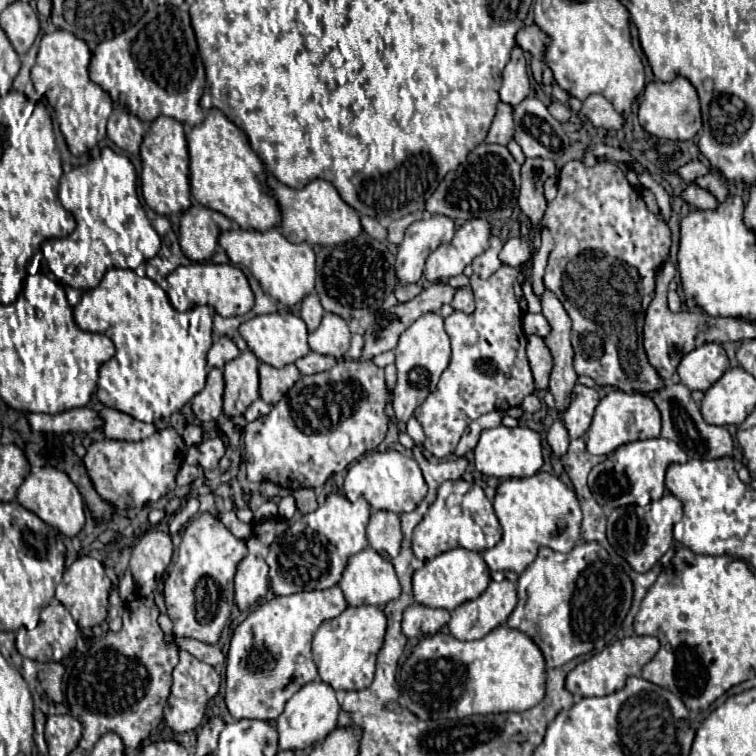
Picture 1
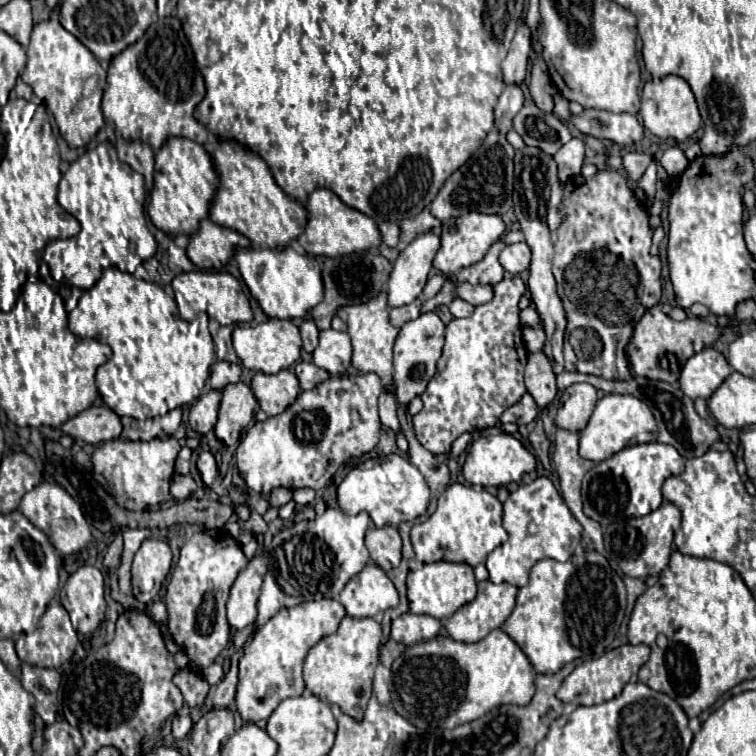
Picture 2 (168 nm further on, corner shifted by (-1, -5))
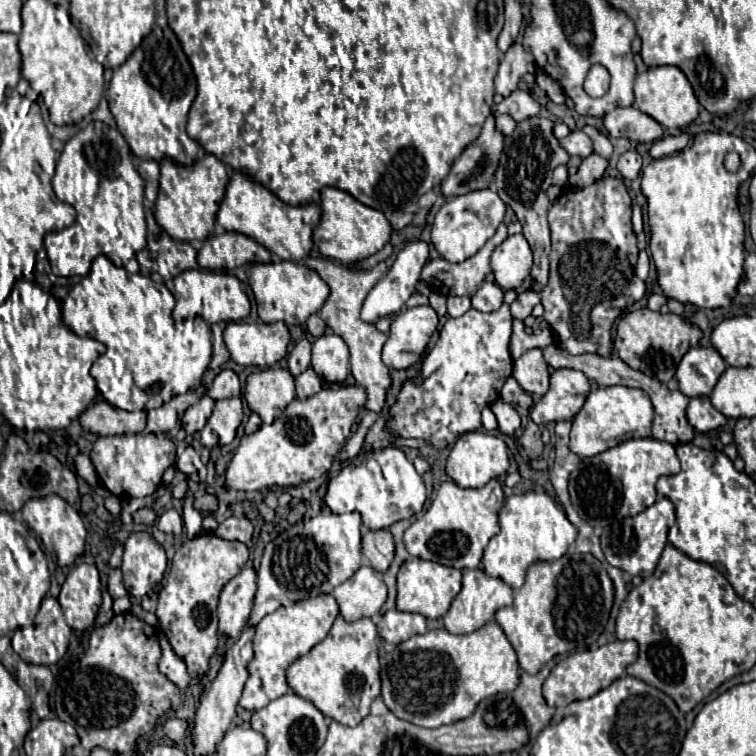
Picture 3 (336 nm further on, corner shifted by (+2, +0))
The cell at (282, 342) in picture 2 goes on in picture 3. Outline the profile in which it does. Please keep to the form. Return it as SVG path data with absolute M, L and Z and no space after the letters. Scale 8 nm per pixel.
M229 322L223 340L237 364L265 368L287 356L291 336L285 322Z

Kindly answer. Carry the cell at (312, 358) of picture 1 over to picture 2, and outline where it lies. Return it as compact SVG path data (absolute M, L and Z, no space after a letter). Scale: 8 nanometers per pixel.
M308 361L298 363L294 371L298 375L298 381L300 381L302 389L312 389L312 387L316 387L318 383L322 383L330 377L324 369L320 369L320 367L316 367L314 363L308 363Z

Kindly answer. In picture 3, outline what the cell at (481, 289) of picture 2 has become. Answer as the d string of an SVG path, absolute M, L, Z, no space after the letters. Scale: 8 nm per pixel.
M483 280L475 290L475 294L471 296L471 302L473 302L473 308L481 312L493 312L503 302L503 290L495 282Z

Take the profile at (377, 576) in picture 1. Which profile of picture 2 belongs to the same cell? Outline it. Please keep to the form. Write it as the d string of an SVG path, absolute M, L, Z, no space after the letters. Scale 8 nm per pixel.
M370 561L356 577L348 581L338 601L350 617L374 617L376 613L398 605L398 591L388 575Z

